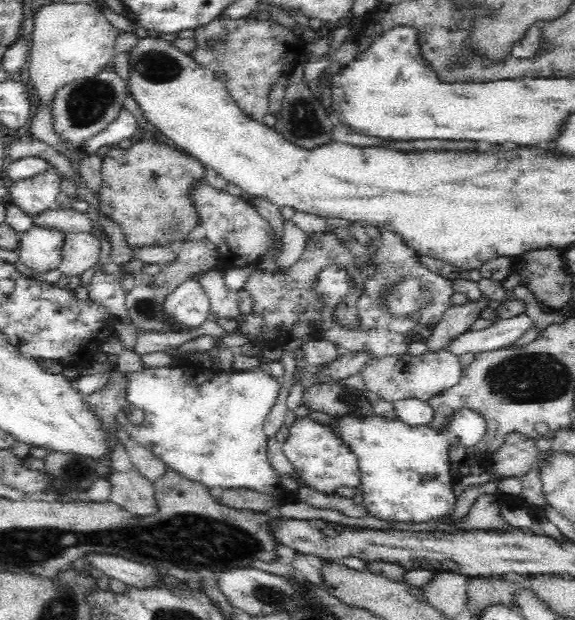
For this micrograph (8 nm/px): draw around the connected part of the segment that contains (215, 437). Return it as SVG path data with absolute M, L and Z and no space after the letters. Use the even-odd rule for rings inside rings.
M184 361L174 365L174 368L146 366L140 372L129 372L124 375L127 382L125 402L132 410L144 412L144 422L132 424L128 420L128 412L121 410L117 414L120 428L170 469L186 480L202 483L208 488L254 489L262 493L272 493L286 501L296 499L296 492L280 487L276 470L266 457L267 436L263 430L264 422L279 395L280 382L263 368L250 368L245 371L220 368L213 370Z

